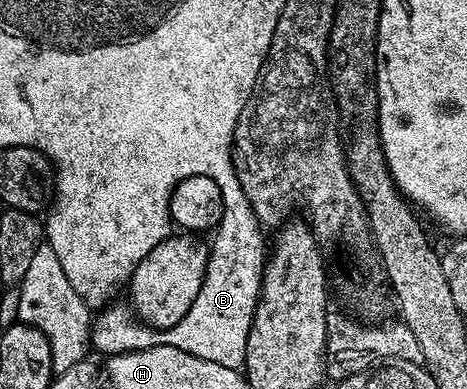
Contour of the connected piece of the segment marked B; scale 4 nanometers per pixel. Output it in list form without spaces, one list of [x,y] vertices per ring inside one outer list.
[[[233,153],[226,157],[226,178],[216,180],[216,184],[220,184],[224,212],[221,213],[220,224],[214,229],[214,238],[210,240],[208,268],[200,292],[188,315],[183,318],[186,322],[186,346],[181,346],[180,350],[226,368],[241,369],[246,361],[248,332],[258,306],[258,292],[268,250],[262,247],[264,230],[240,188],[240,180],[232,184],[230,178],[238,178],[234,171]]]

